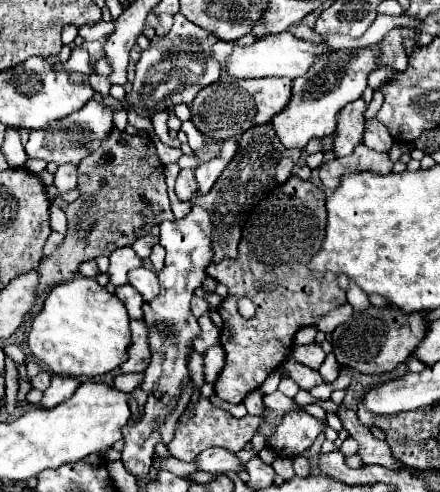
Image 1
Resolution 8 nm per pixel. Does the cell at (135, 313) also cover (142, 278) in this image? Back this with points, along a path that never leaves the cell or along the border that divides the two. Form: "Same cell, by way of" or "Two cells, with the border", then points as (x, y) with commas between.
Two cells, with the border (128, 282), (132, 284), (132, 286), (134, 286), (134, 288), (136, 288), (138, 292), (140, 292), (140, 294), (144, 297), (145, 302)

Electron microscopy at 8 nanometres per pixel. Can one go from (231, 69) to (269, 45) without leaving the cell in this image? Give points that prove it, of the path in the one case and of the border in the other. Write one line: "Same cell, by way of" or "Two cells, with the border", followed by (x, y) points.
Same cell, by way of (250, 60)

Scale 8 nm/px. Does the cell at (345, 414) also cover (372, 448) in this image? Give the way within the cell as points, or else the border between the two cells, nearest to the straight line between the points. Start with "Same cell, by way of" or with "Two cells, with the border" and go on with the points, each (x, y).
Same cell, by way of (361, 430)

